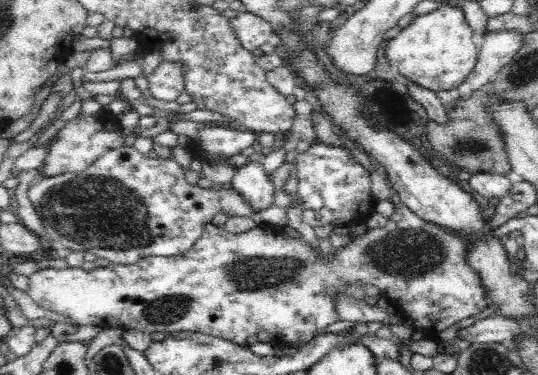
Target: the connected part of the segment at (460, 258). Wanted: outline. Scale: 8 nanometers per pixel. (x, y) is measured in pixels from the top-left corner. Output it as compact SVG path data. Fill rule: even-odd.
M396 201L394 205L394 213L387 220L387 223L383 227L377 227L377 229L367 229L365 234L360 237L354 237L353 241L345 247L339 249L336 248L334 253L331 255L323 255L321 250L317 251L316 255L312 251L311 247L305 244L302 237L288 237L283 231L281 226L278 225L256 225L251 231L245 231L245 233L229 233L222 227L217 227L212 221L207 222L204 225L204 230L199 236L199 239L185 252L174 256L147 256L137 260L135 263L129 265L115 265L110 264L106 267L95 267L91 271L85 271L79 268L66 268L66 269L55 269L46 268L40 269L28 277L28 294L37 305L55 311L63 317L70 317L77 324L80 325L99 325L102 328L108 327L120 327L123 330L135 329L142 331L143 333L150 334L156 331L161 333L174 333L177 331L191 331L201 332L205 335L213 337L220 337L221 339L228 339L232 343L235 343L242 347L248 347L257 343L268 343L273 347L283 347L287 345L294 345L297 342L309 343L317 332L321 332L325 327L335 323L337 321L335 313L334 295L339 292L346 292L347 285L354 283L355 285L375 285L380 289L382 296L388 299L394 299L398 304L398 311L404 317L410 317L412 319L412 327L414 329L422 329L426 338L436 340L438 334L441 331L445 331L447 327L451 327L453 323L467 319L471 315L480 313L485 307L485 292L483 292L483 286L481 286L481 278L477 275L477 272L473 270L473 266L469 266L467 262L467 249L469 249L469 242L467 238L463 238L463 234L459 232L451 232L449 228L445 226L437 226L433 222L427 222L425 219L414 214L405 204L400 201Z

